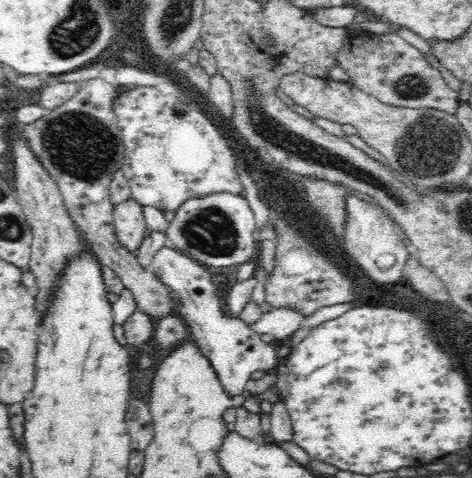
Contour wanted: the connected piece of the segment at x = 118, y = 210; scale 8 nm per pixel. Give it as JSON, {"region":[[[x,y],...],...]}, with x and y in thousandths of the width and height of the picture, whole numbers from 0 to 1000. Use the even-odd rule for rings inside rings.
{"region":[[[280,414],[237,433],[248,504],[256,508],[258,519],[269,519],[275,527],[286,527],[299,498],[322,483],[309,475],[309,460],[299,446],[301,433],[301,427]]]}

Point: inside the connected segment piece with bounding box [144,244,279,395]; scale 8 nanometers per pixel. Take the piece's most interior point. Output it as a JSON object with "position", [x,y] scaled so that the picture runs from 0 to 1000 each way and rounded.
{"position":[496,732]}

